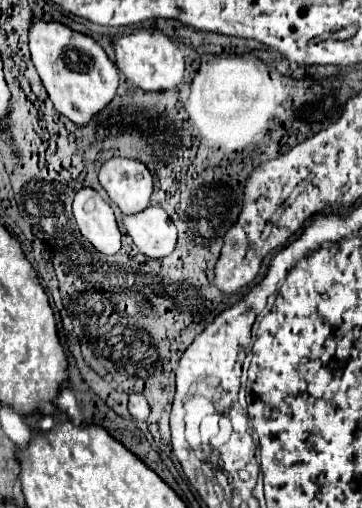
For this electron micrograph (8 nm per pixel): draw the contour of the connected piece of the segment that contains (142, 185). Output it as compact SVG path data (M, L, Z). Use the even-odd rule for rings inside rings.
M107 160L99 170L99 182L123 214L135 214L149 206L153 178L147 166L139 160Z

